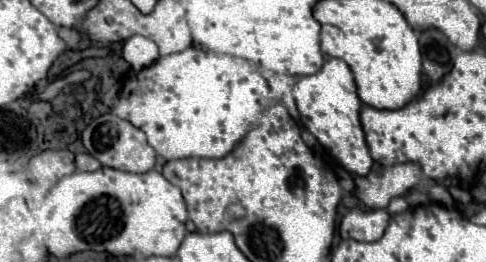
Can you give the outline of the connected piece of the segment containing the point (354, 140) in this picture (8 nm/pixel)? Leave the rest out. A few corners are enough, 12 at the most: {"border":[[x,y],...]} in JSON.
{"border":[[344,60],[294,84],[300,122],[350,172],[372,168]]}

